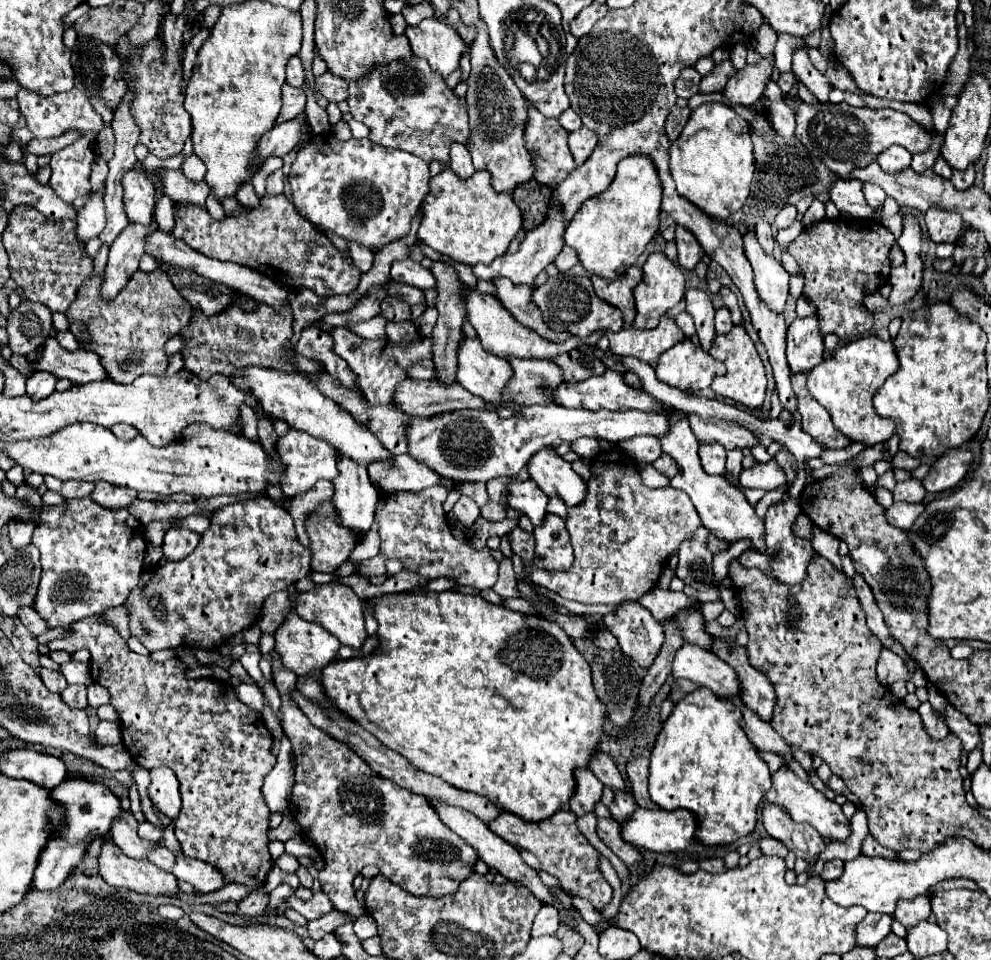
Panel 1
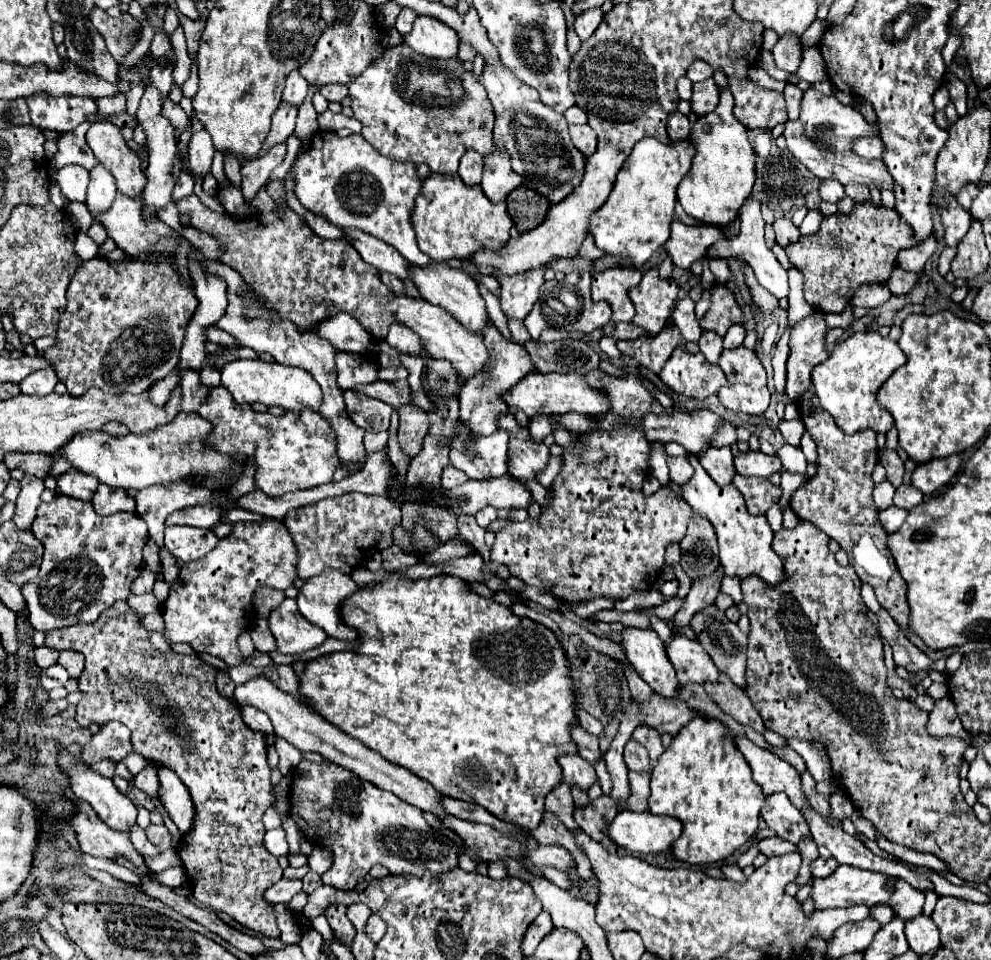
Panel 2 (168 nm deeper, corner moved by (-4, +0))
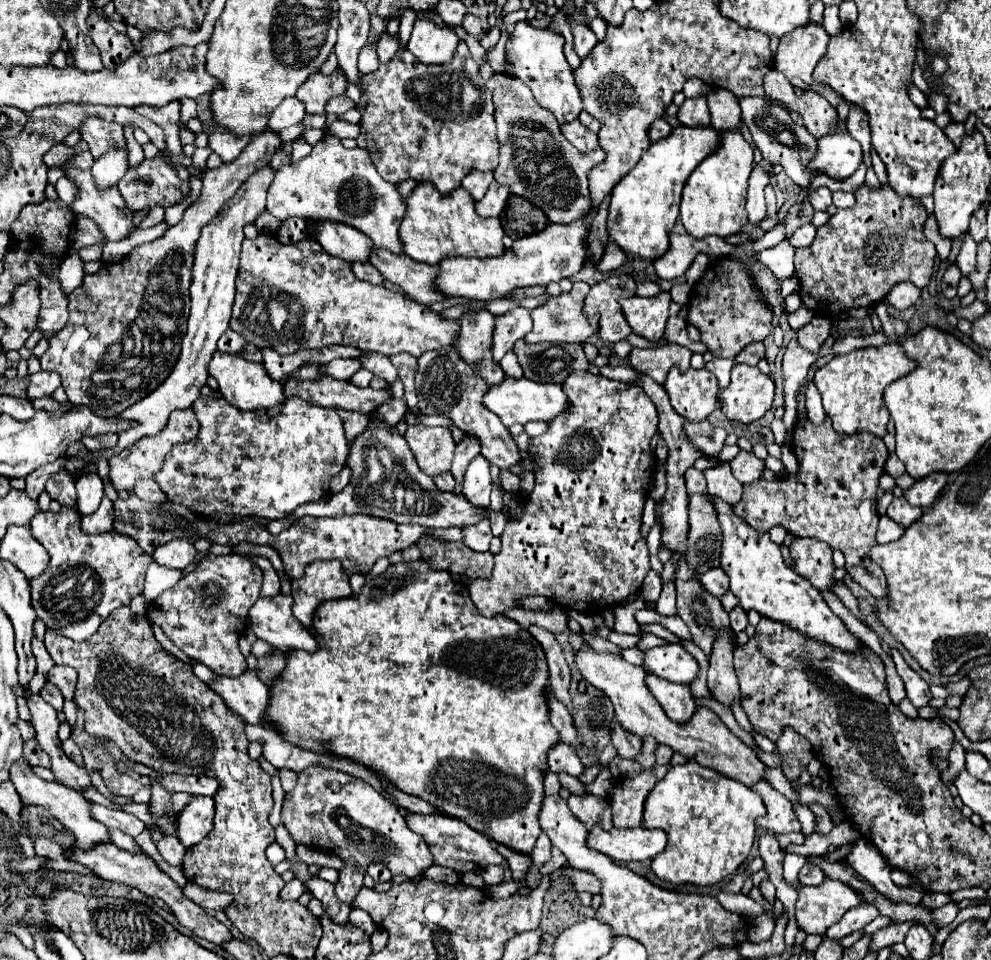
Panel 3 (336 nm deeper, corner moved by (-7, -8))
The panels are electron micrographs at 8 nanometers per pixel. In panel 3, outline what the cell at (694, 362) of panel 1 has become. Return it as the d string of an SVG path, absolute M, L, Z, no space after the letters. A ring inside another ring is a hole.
M673 367L663 387L671 399L671 407L691 423L705 421L721 407L717 397L719 385L715 383L715 375L707 369L689 369L679 373L679 369Z

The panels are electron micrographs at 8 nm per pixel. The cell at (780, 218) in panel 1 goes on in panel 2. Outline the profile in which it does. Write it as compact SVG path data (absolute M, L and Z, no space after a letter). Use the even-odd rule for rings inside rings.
M782 217L782 219L776 219L774 221L774 231L776 231L776 241L780 243L780 245L790 245L790 243L794 243L796 239L800 239L800 229L790 221L790 219L786 219L786 217Z

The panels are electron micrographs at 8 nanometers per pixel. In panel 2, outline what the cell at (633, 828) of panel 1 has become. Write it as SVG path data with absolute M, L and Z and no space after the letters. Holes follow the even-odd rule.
M620 811L608 827L608 835L620 847L632 853L660 853L672 847L680 837L682 823L674 817L654 815L650 811Z

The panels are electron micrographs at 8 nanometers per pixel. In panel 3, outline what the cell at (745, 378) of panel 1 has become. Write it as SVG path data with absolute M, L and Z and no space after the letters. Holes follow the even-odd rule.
M733 365L731 383L719 393L721 411L739 423L761 419L773 403L773 379L751 365Z

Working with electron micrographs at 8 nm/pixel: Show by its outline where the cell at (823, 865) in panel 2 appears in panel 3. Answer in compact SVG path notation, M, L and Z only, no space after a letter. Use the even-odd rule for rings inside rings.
M805 863L805 867L799 871L799 883L801 885L819 885L825 879L823 871L815 867L813 863Z

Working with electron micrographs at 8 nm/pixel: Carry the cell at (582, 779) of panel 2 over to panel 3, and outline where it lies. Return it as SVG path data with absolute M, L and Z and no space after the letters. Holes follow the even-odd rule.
M557 741L549 753L547 753L547 761L549 761L549 769L553 773L559 773L559 771L567 771L569 775L573 777L579 777L581 771L585 769L575 753L575 749L571 745L567 745L565 741Z

